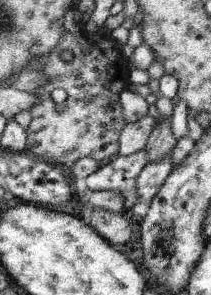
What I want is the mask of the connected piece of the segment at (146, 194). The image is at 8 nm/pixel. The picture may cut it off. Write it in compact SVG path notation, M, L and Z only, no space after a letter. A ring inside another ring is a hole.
M170 156L148 163L135 179L134 189L136 191L134 193L138 195L136 203L150 203L154 199L154 195L158 193L158 189L162 187L162 183L166 181L171 168Z

